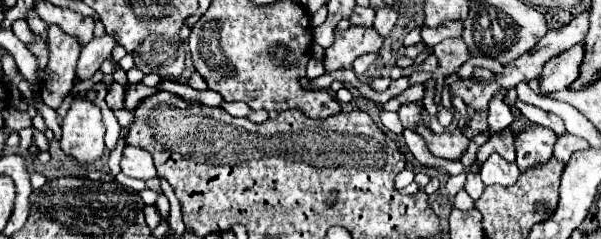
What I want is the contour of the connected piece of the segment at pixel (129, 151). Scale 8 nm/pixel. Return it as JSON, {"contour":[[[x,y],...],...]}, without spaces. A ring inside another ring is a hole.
{"contour":[[[127,145],[123,149],[121,171],[127,177],[135,177],[135,179],[141,179],[141,181],[147,181],[147,179],[157,177],[157,169],[153,165],[153,157],[145,149],[131,147],[131,145]]]}

